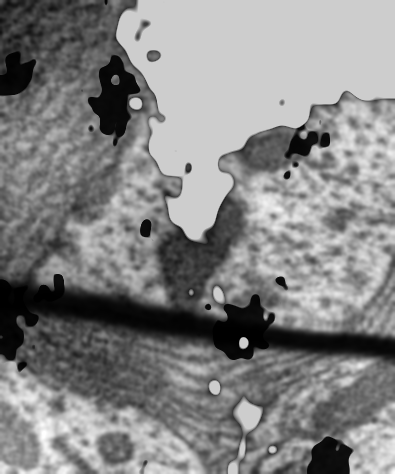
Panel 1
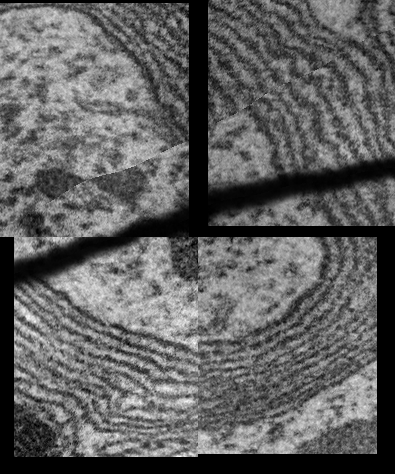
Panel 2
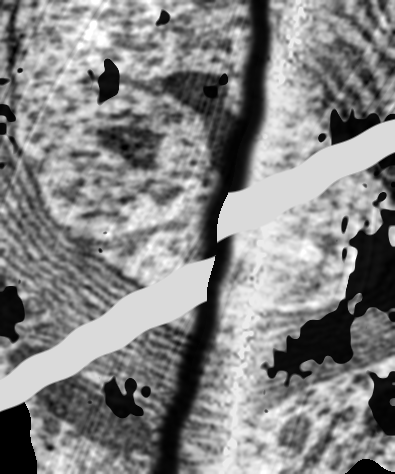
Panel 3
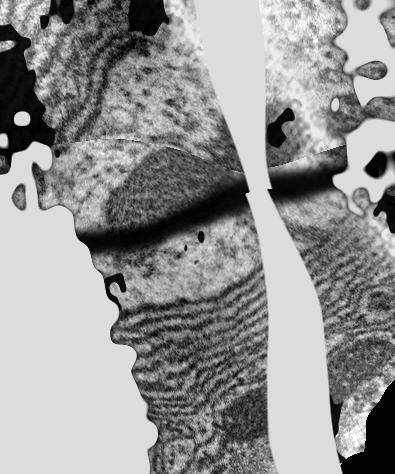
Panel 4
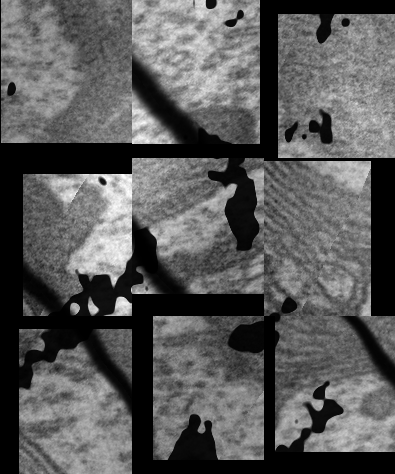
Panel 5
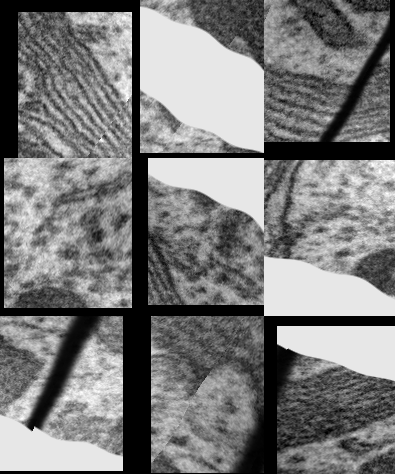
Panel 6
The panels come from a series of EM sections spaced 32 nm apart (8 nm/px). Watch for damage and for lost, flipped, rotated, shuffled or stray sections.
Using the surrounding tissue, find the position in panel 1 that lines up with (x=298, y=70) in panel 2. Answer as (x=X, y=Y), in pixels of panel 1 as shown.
(x=71, y=24)

